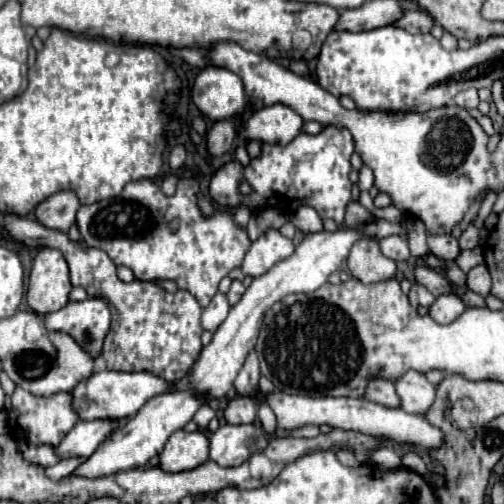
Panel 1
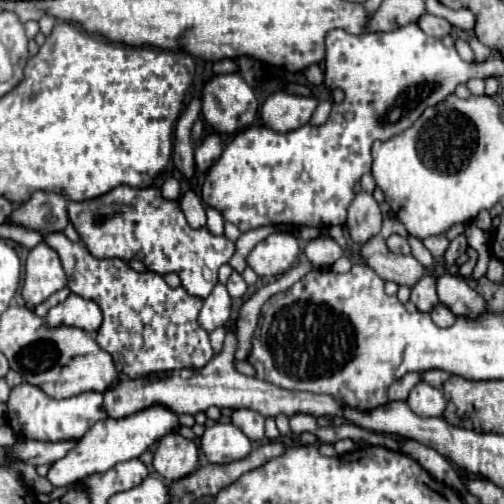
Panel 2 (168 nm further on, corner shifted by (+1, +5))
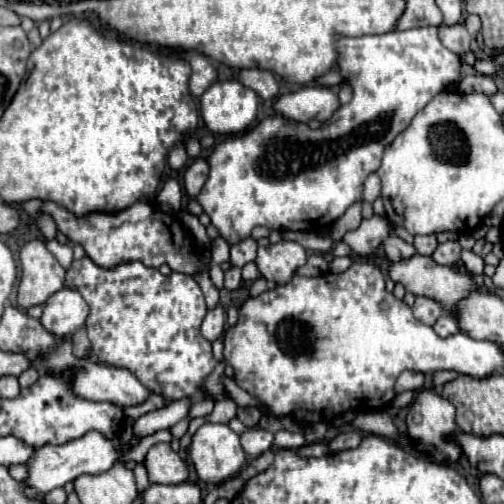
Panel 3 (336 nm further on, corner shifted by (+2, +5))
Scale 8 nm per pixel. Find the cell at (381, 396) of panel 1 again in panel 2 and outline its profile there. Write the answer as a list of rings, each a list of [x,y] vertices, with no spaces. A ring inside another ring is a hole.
[[[406,373],[402,379],[394,381],[388,387],[388,401],[398,401],[398,399],[408,399],[408,393],[412,387],[420,381],[420,373]]]

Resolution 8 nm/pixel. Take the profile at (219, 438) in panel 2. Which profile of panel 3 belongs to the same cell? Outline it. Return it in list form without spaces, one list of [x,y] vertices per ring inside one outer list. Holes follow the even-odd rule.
[[[203,423],[189,445],[189,457],[201,481],[223,483],[237,475],[247,457],[239,435],[221,423]]]

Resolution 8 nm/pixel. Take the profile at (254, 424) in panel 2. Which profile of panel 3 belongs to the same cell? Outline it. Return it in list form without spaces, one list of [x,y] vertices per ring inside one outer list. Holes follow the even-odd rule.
[[[253,427],[249,431],[245,431],[241,435],[241,445],[243,445],[243,451],[249,455],[249,457],[259,457],[261,453],[269,451],[273,447],[273,433],[271,431],[263,431],[259,427]]]

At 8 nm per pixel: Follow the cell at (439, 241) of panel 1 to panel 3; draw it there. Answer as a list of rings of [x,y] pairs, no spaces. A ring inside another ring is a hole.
[[[417,235],[413,247],[417,249],[419,255],[431,255],[437,247],[437,239],[435,239],[435,235]]]

